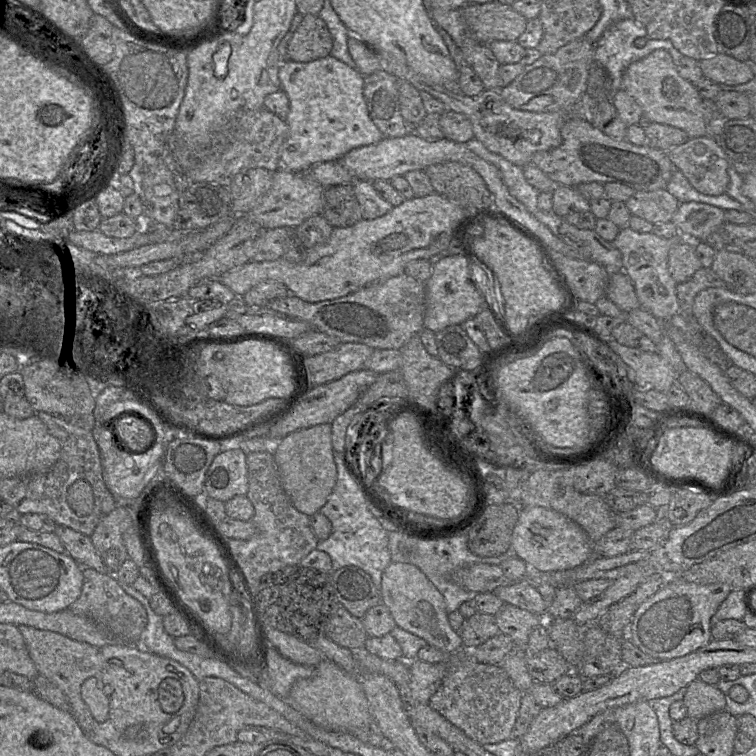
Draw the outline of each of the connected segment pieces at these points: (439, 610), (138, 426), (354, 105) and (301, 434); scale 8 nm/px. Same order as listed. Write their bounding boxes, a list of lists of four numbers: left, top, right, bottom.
[[381,562,462,656],[116,417,155,454],[278,55,384,174],[273,424,337,516]]

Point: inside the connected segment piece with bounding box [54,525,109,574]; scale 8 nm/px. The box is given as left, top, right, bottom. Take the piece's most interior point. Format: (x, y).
(79, 546)

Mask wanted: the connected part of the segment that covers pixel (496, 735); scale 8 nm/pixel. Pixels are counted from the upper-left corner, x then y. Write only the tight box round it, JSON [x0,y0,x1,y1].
[428,658,522,744]

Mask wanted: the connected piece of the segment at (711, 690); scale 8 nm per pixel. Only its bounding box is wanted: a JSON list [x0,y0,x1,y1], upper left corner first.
[682,678,726,720]

